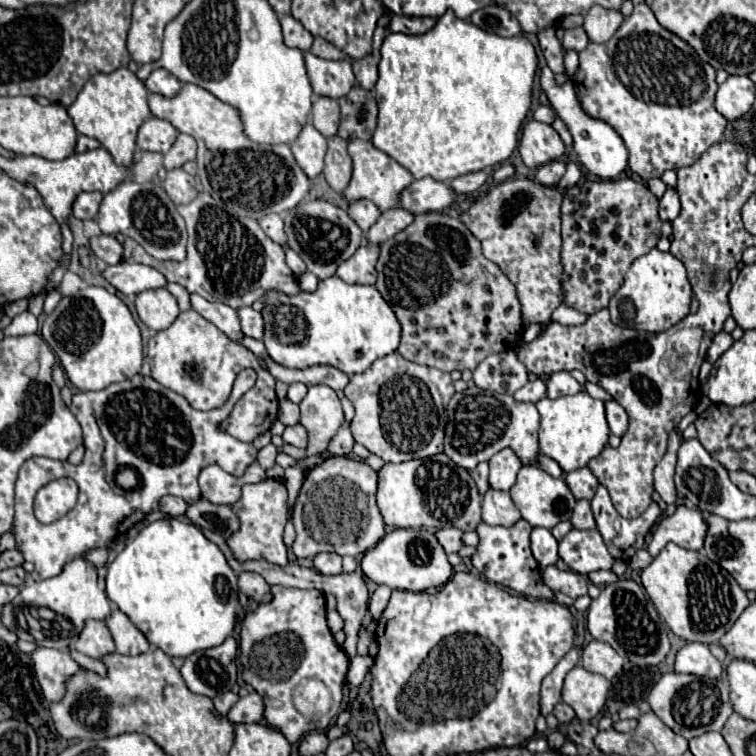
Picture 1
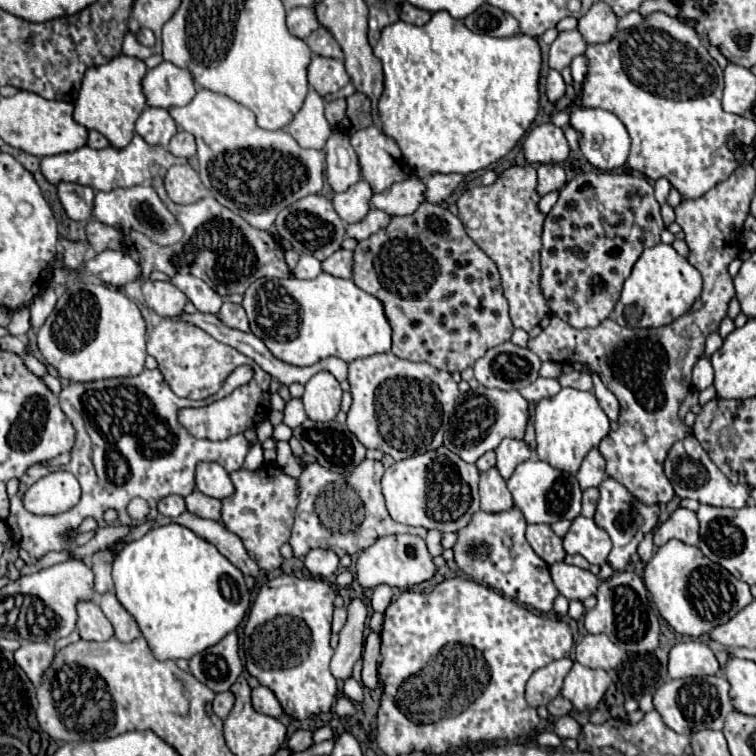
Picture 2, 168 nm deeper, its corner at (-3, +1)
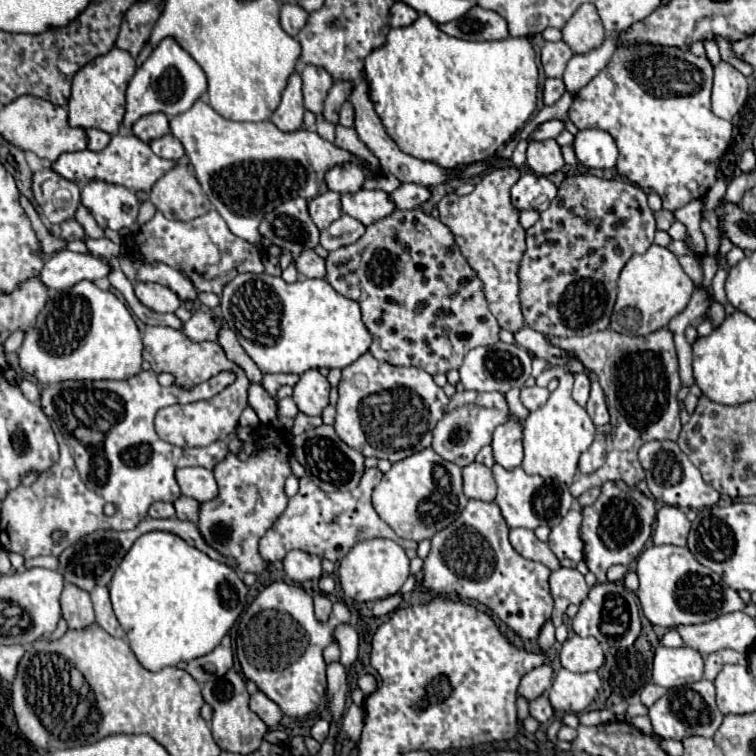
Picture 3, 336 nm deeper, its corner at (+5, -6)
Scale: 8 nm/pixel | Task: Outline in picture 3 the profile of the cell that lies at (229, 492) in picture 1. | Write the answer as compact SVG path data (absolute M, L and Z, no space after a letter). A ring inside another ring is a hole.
M183 467L175 471L175 477L181 487L181 493L197 499L199 503L211 501L217 495L217 483L213 471L207 471L205 467Z

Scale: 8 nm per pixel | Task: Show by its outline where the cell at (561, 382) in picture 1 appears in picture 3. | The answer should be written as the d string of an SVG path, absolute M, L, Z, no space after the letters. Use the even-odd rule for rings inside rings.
M575 375L573 399L575 399L581 407L585 407L587 397L589 397L589 377L585 377L585 375Z

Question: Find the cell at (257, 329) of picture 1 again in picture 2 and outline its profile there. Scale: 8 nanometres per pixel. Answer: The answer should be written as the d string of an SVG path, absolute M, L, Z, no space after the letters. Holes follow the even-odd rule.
M229 300L223 302L221 310L217 312L217 318L229 326L229 328L237 328L241 332L249 332L249 324L247 324L247 314L243 312L243 308L239 304L233 304Z

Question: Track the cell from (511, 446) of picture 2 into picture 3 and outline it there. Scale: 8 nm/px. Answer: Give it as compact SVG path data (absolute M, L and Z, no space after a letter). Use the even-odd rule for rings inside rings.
M509 417L509 421L505 425L499 425L493 433L491 447L493 447L495 463L499 463L507 471L519 467L523 461L521 431L523 431L523 425L517 419Z

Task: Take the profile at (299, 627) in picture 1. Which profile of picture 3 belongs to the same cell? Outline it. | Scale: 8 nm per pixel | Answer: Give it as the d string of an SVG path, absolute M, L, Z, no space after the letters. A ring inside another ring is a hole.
M285 581L267 585L239 621L237 659L245 679L253 681L287 717L309 717L319 707L327 687L323 649L333 641L331 633L343 621L349 621L345 603L335 603L329 619L321 623L313 613L313 597L303 587Z

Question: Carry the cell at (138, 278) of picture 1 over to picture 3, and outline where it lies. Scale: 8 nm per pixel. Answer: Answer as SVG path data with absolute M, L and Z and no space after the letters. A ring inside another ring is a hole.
M59 251L53 257L49 257L41 269L41 283L55 291L65 291L67 287L73 287L75 283L87 279L97 281L111 273L111 265L93 255L81 255L73 251Z

